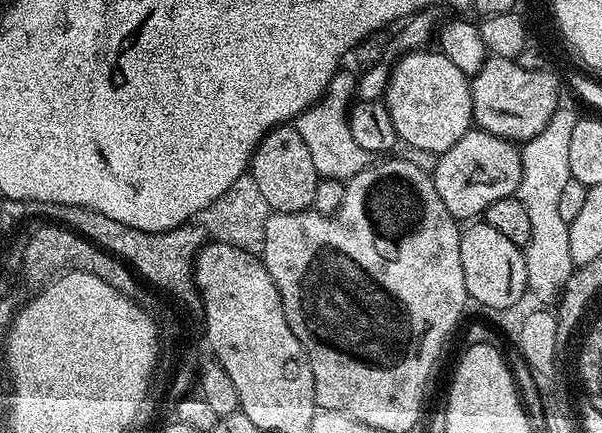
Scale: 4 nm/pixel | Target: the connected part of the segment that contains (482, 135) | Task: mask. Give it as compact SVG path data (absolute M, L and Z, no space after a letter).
M473 127L467 135L463 135L463 139L459 139L459 143L455 143L455 147L439 154L431 170L431 176L435 183L435 191L439 191L439 199L443 199L447 211L451 211L453 217L477 219L484 214L487 207L491 207L491 203L495 203L495 199L516 194L521 186L521 150L512 141Z

